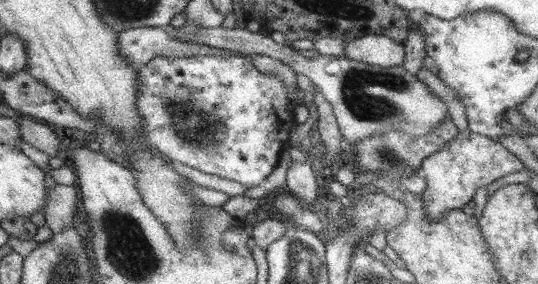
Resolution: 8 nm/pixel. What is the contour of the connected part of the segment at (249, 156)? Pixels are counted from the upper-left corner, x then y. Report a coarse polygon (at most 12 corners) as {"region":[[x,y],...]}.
{"region":[[235,53],[138,66],[150,144],[245,186],[293,126]]}

